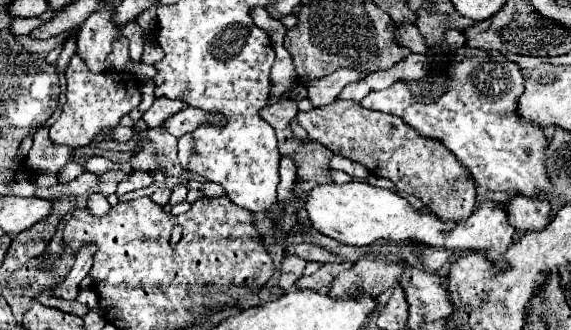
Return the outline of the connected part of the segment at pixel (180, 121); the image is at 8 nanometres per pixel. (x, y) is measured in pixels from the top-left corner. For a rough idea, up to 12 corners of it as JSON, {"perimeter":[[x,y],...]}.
{"perimeter":[[184,107],[164,129],[174,135],[192,133],[200,123],[222,123],[222,117],[206,117],[194,107]]}

